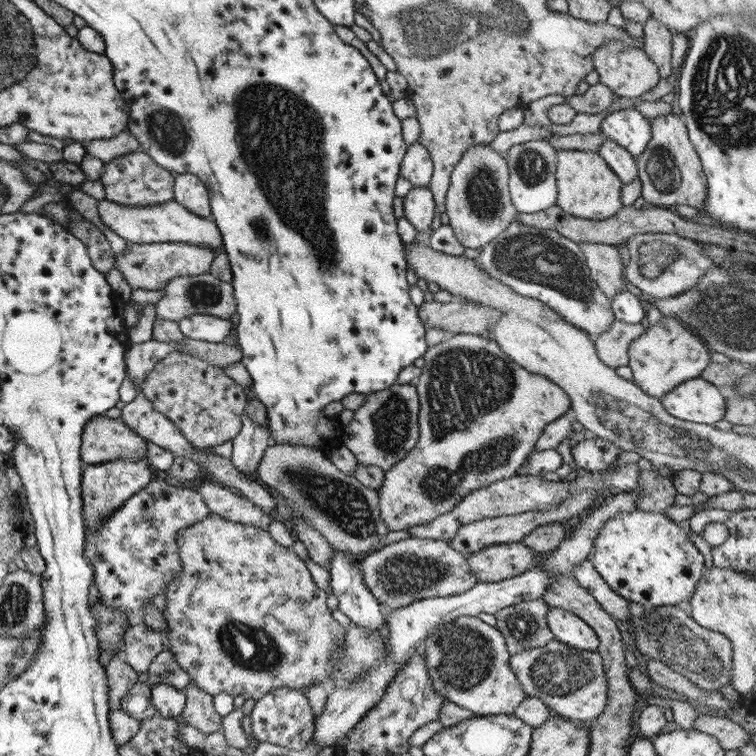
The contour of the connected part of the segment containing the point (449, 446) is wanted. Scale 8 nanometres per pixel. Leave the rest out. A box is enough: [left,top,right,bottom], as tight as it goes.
[377,333,571,531]

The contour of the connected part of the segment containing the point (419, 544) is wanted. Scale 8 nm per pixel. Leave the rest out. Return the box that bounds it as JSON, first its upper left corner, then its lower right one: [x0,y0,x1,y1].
[357,537,479,610]

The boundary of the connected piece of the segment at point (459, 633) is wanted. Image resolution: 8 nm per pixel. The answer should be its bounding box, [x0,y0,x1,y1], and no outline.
[422,616,526,716]

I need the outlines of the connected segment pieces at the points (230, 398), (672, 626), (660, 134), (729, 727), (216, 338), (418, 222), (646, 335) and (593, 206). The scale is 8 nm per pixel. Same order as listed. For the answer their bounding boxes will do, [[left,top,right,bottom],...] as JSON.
[[141,351,248,447],[631,606,733,691],[638,111,707,211],[693,714,751,751],[178,314,233,343],[403,186,437,232],[628,317,713,399],[556,151,624,220]]

